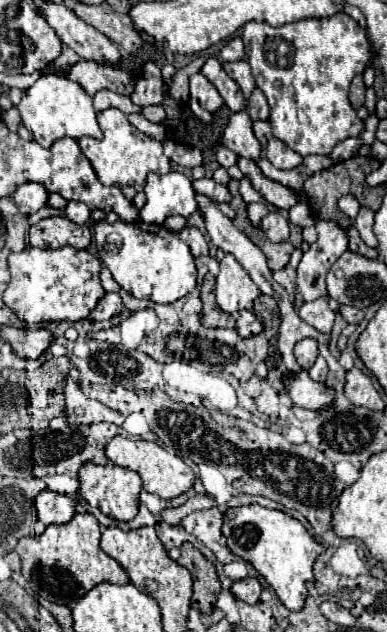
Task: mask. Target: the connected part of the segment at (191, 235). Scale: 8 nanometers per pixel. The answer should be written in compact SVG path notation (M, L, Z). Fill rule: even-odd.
M184 226L180 232L178 232L180 240L184 240L188 246L190 246L190 252L192 256L202 256L209 254L209 245L206 236L198 230L198 228L192 228L192 226Z

